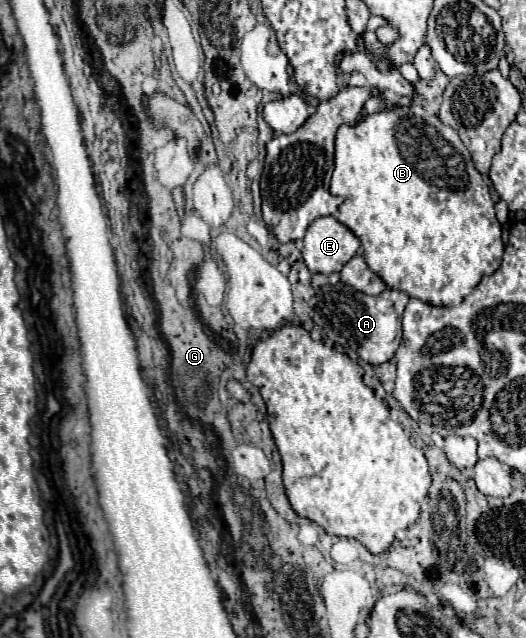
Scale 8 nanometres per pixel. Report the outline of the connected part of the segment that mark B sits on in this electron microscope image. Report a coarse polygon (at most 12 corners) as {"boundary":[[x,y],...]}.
{"boundary":[[424,107],[336,135],[338,221],[388,289],[502,265],[490,187]]}

